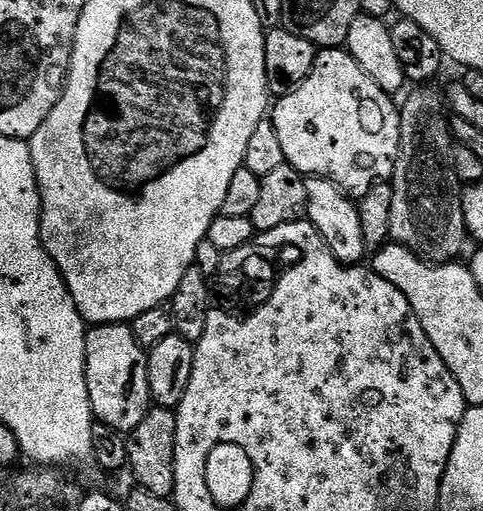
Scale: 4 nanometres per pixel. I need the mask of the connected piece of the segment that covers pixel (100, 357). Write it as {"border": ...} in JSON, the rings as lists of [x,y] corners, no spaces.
{"border":[[[128,323],[98,324],[86,331],[85,377],[94,417],[107,427],[128,434],[149,413],[149,352],[139,346]]]}

